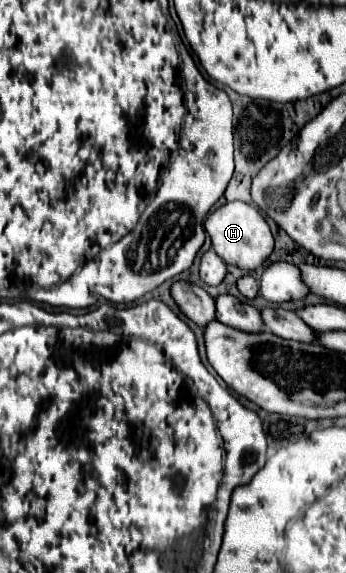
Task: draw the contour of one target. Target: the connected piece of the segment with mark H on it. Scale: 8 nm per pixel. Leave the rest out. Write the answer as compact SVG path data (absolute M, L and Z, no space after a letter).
M227 202L219 206L213 214L205 220L205 230L209 232L213 240L213 250L217 256L241 270L255 270L259 268L269 254L273 252L273 236L265 222L265 218L259 214L259 210L247 202Z

